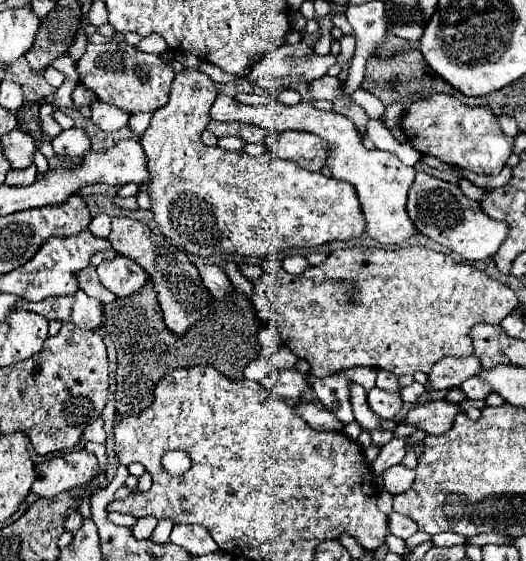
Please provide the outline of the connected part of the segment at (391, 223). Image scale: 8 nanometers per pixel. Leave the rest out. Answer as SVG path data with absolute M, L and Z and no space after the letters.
M218 94L216 102L210 108L210 116L212 120L244 122L244 124L260 126L264 130L276 130L276 132L296 130L296 132L310 132L320 136L326 142L326 150L328 150L326 166L330 168L332 176L356 188L360 208L366 218L366 232L380 244L400 244L412 234L416 234L416 228L406 214L406 198L416 174L414 168L404 166L394 152L364 148L360 132L346 116L318 110L312 106L312 102L306 102L306 100L302 100L296 106L284 106L280 102L266 104L266 106L248 106L248 104L236 102L226 94Z

